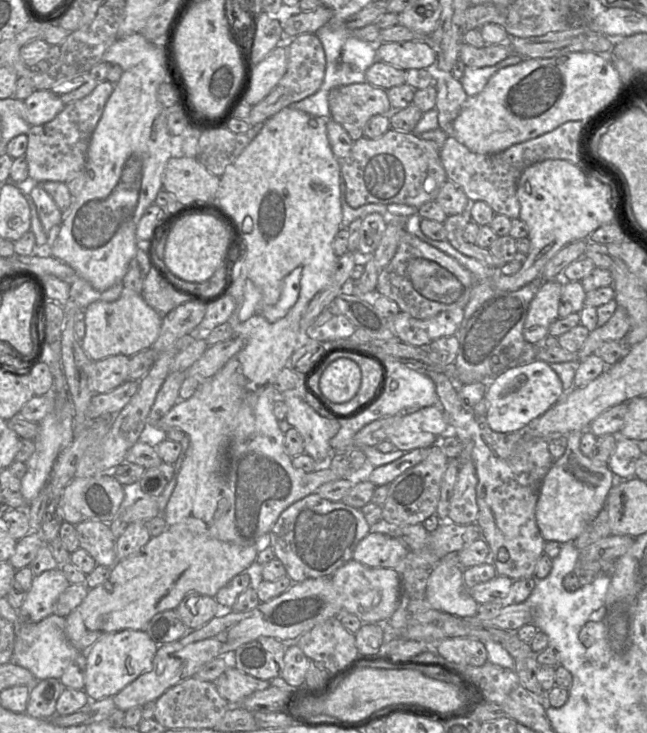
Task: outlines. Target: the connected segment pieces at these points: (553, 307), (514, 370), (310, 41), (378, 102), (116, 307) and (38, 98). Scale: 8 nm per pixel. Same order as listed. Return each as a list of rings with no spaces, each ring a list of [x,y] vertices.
[[[561,278],[545,280],[532,299],[524,323],[523,336],[528,345],[535,345],[547,337],[552,323],[558,318]]]
[[[533,359],[525,364],[509,367],[488,381],[485,393],[485,399],[489,402],[486,421],[495,432],[519,431],[559,402],[565,393],[559,376],[545,361]]]
[[[304,33],[286,41],[288,54],[287,71],[275,88],[258,104],[252,106],[247,122],[263,125],[270,117],[285,107],[315,94],[321,87],[326,69],[326,55],[323,45],[315,33]]]
[[[368,82],[332,88],[328,103],[331,119],[340,124],[353,141],[364,136],[364,127],[371,117],[392,112],[387,91]]]
[[[125,292],[113,302],[96,301],[84,309],[85,336],[80,344],[92,361],[114,355],[131,357],[151,348],[157,340],[162,317],[151,308],[141,294]]]
[[[34,90],[24,102],[26,122],[30,126],[43,125],[51,121],[66,105],[51,90]]]

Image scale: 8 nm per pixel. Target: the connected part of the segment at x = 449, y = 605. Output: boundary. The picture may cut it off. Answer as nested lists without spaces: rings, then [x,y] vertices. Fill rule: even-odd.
[[[448,553],[433,567],[426,587],[426,599],[433,609],[460,618],[469,618],[477,614],[479,604],[465,585],[463,570],[457,561],[457,553]]]

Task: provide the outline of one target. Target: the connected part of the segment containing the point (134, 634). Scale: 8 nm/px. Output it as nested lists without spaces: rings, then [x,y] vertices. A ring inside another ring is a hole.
[[[125,629],[101,636],[85,653],[84,691],[90,701],[113,697],[150,670],[158,645],[143,630]]]

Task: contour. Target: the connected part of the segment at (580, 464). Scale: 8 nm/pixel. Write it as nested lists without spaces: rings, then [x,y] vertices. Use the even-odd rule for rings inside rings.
[[[584,431],[567,434],[564,454],[554,460],[545,476],[536,504],[537,526],[544,540],[561,544],[573,542],[598,516],[605,505],[611,488],[616,483],[614,474],[605,463],[594,463],[580,450],[580,440]]]

